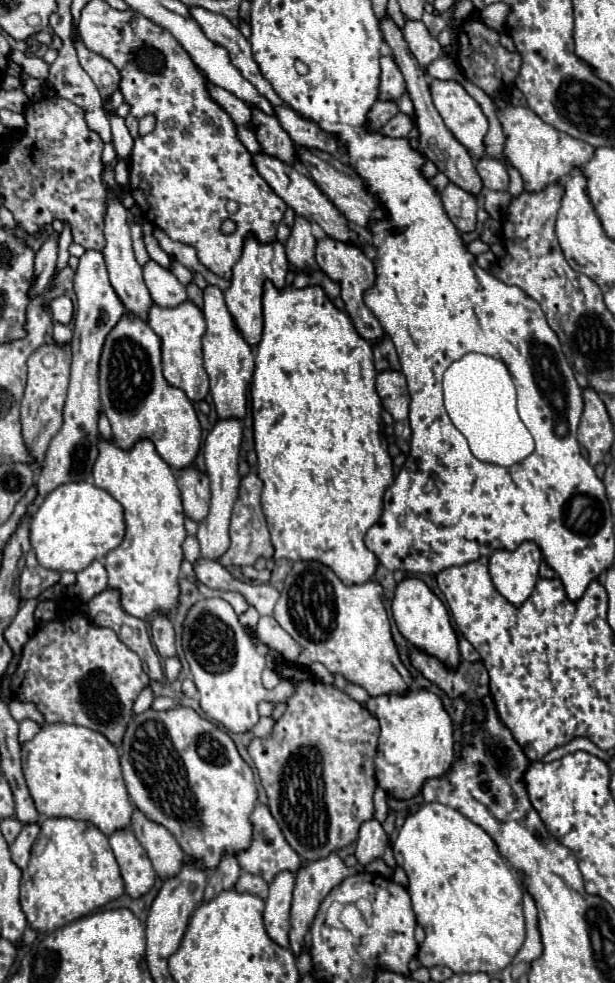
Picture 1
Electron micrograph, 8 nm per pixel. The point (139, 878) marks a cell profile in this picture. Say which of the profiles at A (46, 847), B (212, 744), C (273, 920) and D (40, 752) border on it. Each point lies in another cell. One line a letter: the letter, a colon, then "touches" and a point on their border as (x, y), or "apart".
A: touches (118, 864)
B: apart
C: apart
D: touches (119, 830)

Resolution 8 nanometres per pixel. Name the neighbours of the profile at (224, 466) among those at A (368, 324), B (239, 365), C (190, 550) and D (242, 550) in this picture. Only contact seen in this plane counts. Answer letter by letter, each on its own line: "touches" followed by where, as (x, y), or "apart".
A: apart
B: touches (230, 417)
C: touches (198, 545)
D: touches (229, 521)

